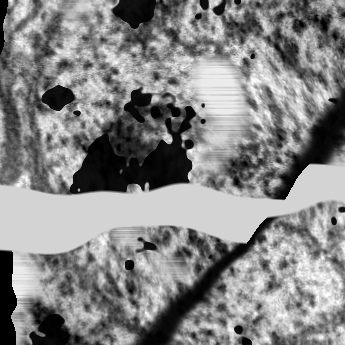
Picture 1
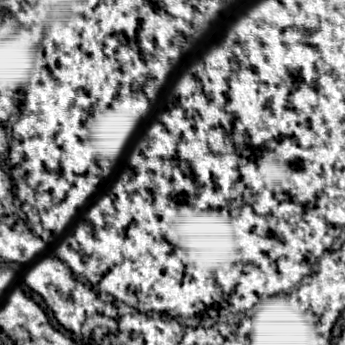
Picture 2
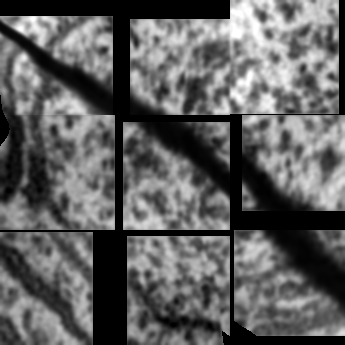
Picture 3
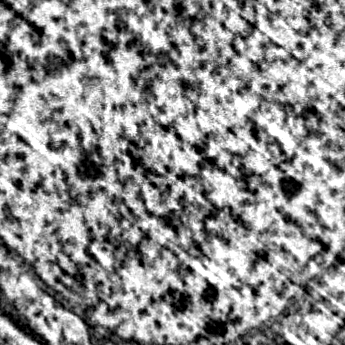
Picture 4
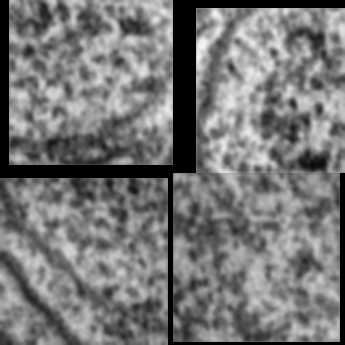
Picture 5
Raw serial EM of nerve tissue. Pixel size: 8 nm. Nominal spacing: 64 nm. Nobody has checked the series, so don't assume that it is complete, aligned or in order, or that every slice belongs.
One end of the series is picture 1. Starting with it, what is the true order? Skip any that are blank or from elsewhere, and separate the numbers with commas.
1, 3, 4, 2, 5

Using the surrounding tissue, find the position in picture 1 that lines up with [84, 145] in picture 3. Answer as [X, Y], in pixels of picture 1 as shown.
[81, 138]

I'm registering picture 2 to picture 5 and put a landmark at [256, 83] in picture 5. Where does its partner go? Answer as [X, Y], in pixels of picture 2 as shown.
[73, 87]

